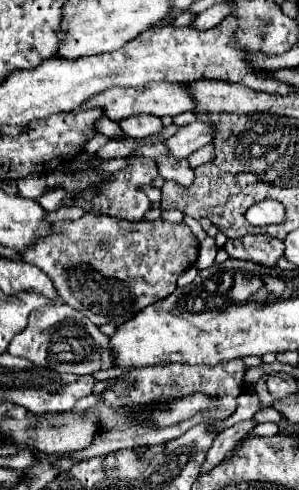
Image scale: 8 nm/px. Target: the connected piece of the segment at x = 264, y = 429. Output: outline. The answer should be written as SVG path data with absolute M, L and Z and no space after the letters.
M263 423L257 425L245 438L249 436L273 436L279 432L279 426L275 423Z

